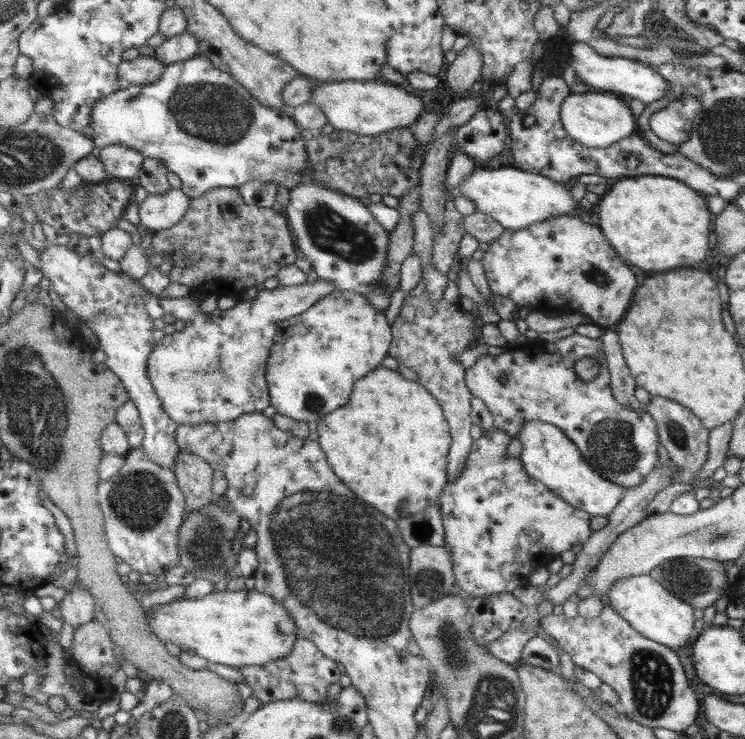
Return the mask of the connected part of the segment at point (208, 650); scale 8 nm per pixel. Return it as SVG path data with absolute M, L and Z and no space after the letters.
M242 589L240 591L217 591L206 597L188 599L183 597L172 603L158 604L149 618L150 626L154 634L166 644L176 644L182 651L190 651L212 662L227 664L236 668L250 665L265 665L270 661L288 657L288 654L296 647L298 641L298 622L292 618L292 614L286 606L278 602L274 596L254 589Z

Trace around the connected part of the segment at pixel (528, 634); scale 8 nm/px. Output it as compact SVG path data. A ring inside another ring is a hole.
M521 627L510 629L502 634L502 638L494 641L487 648L490 650L490 654L496 655L496 658L500 658L502 662L513 665L520 659L525 644L534 636L538 636L537 628L530 628L528 630L524 630Z

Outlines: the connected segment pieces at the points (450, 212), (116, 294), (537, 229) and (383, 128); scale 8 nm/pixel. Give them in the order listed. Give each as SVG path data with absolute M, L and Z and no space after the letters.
M454 198L447 204L446 227L438 230L434 257L436 266L449 271L450 266L456 263L456 257L460 256L461 243L466 237L467 231L464 227L462 212L458 211Z
M48 241L44 251L39 252L45 277L52 282L70 310L90 322L87 328L95 346L106 353L105 363L125 382L146 430L143 440L146 454L160 466L172 470L183 450L178 443L179 424L165 408L148 372L151 353L158 344L154 338L154 319L146 308L148 290L132 276L108 270L92 252L80 256L72 245L55 243Z
M580 216L550 218L525 231L506 229L498 241L491 243L481 264L485 267L493 292L510 298L519 308L529 306L531 310L553 316L578 311L588 316L587 321L601 328L614 328L622 320L636 290L632 270L612 249L602 230L596 224L584 222Z
M358 80L335 83L313 81L316 83L316 87L314 87L312 102L318 104L326 112L330 124L338 131L350 131L351 133L364 136L379 135L400 127L412 127L426 113L426 103L422 101L422 96L414 95L401 88L400 85L392 85L386 81Z

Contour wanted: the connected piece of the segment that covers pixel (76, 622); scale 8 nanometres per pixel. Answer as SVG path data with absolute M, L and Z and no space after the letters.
M76 586L61 603L63 619L75 628L96 618L96 597L86 586Z

